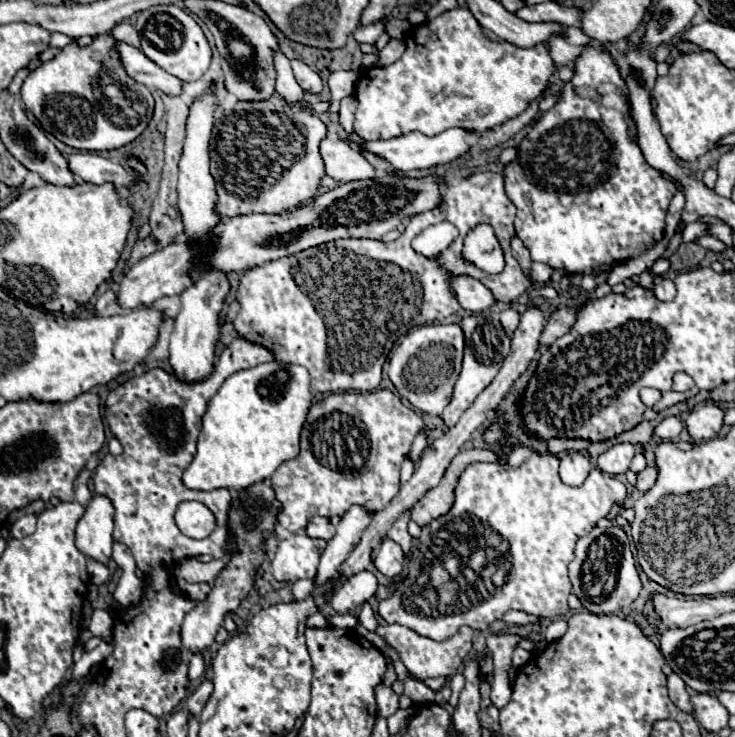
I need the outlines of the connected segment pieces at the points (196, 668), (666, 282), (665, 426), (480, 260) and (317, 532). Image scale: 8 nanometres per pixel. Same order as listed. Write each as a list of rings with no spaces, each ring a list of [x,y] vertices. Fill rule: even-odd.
[[[194,654],[192,656],[192,660],[190,660],[190,680],[196,680],[196,678],[200,678],[204,674],[204,660],[202,660],[202,656],[200,654]]]
[[[660,278],[660,280],[656,280],[652,292],[656,294],[658,300],[670,302],[670,300],[674,300],[674,296],[676,296],[676,286],[674,286],[674,282],[672,282],[670,278]]]
[[[668,416],[668,418],[664,418],[664,420],[654,428],[654,434],[656,434],[658,438],[662,438],[662,440],[676,440],[676,438],[680,436],[682,428],[684,428],[684,426],[682,426],[680,418]]]
[[[478,224],[466,234],[462,258],[488,274],[504,270],[504,252],[490,224]]]
[[[316,516],[316,518],[312,518],[312,522],[308,524],[306,534],[308,534],[310,538],[322,538],[322,540],[330,540],[330,538],[336,534],[336,528],[332,526],[332,522],[330,522],[328,518]]]

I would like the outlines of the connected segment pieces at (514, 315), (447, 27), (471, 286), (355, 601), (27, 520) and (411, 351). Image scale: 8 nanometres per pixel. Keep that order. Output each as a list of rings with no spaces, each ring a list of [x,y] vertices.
[[[514,308],[502,310],[502,312],[500,312],[500,322],[502,322],[504,330],[508,332],[508,336],[512,336],[514,330],[516,330],[516,326],[520,324],[520,314],[518,314],[518,310],[514,310]]]
[[[456,8],[440,14],[432,22],[414,25],[405,40],[406,52],[390,66],[368,68],[356,86],[356,120],[354,132],[362,140],[388,140],[408,132],[422,132],[436,136],[448,128],[462,128],[468,132],[486,132],[522,114],[528,104],[538,98],[554,74],[554,62],[548,46],[518,48],[508,42],[494,42],[486,38],[480,24],[468,8]]]
[[[456,276],[452,280],[452,288],[456,292],[456,298],[458,298],[460,306],[466,308],[466,310],[482,312],[482,310],[488,310],[496,304],[494,294],[482,282],[476,282],[474,278]]]
[[[362,570],[340,584],[340,588],[330,598],[330,604],[340,614],[358,612],[360,610],[358,606],[362,606],[368,598],[372,598],[376,590],[378,590],[376,576],[368,570]]]
[[[26,514],[22,518],[18,518],[12,526],[10,526],[10,534],[14,538],[24,538],[28,534],[32,534],[36,528],[36,514]]]
[[[428,324],[414,328],[392,352],[388,378],[392,380],[398,394],[416,410],[430,416],[442,416],[462,370],[462,356],[464,332],[458,324]]]

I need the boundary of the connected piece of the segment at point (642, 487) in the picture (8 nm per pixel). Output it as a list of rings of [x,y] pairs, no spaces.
[[[644,468],[642,472],[638,472],[638,478],[636,478],[636,484],[634,484],[634,488],[638,490],[638,492],[648,492],[652,486],[654,486],[654,482],[656,482],[656,468]]]

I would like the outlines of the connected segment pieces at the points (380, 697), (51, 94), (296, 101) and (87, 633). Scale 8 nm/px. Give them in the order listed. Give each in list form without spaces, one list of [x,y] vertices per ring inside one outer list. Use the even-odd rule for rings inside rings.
[[[380,684],[376,688],[376,702],[378,702],[378,714],[388,718],[398,710],[398,694],[394,694],[392,688]]]
[[[100,34],[90,46],[78,48],[74,42],[70,42],[62,52],[44,62],[40,68],[36,68],[22,86],[22,100],[28,110],[38,118],[40,126],[54,134],[60,142],[78,148],[78,150],[92,150],[92,152],[102,152],[102,150],[116,150],[132,140],[136,140],[152,120],[154,112],[154,96],[152,92],[128,78],[124,74],[124,68],[120,66],[120,60],[116,58],[116,52],[112,50],[114,38],[108,34]]]
[[[276,52],[274,54],[274,66],[276,66],[276,92],[280,94],[280,98],[286,102],[286,104],[294,104],[294,106],[302,106],[304,102],[304,94],[302,94],[302,88],[298,86],[294,74],[292,74],[292,66],[290,66],[290,60]]]
[[[92,610],[92,616],[90,616],[90,622],[88,622],[88,628],[82,630],[82,636],[80,636],[80,644],[84,644],[90,636],[100,636],[100,638],[108,638],[112,634],[112,616],[108,614],[108,610]]]

